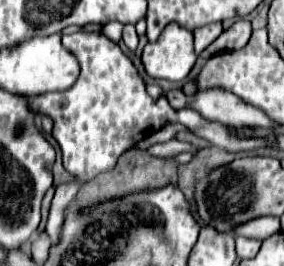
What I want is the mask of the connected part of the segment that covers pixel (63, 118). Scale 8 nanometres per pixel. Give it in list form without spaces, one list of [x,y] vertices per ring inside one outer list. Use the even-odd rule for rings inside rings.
[[[72,33],[72,35],[64,35],[62,43],[80,61],[78,81],[74,83],[74,87],[70,87],[66,91],[44,93],[44,95],[30,99],[30,105],[34,105],[36,113],[46,113],[52,117],[54,139],[60,145],[64,169],[70,175],[78,177],[78,185],[56,187],[56,193],[54,193],[54,199],[50,205],[50,213],[48,213],[48,223],[46,223],[46,233],[50,235],[52,243],[58,241],[58,231],[62,225],[64,211],[74,201],[80,187],[86,181],[94,179],[98,173],[112,169],[116,165],[116,159],[124,151],[128,151],[142,139],[150,137],[152,133],[156,133],[166,123],[180,121],[192,133],[196,133],[202,139],[210,141],[212,145],[216,145],[224,151],[232,151],[232,153],[268,147],[266,139],[234,137],[234,135],[230,135],[226,125],[204,121],[204,117],[200,117],[192,109],[178,111],[178,109],[172,109],[170,103],[162,97],[160,99],[148,97],[148,93],[144,89],[144,81],[140,79],[134,63],[124,55],[124,51],[118,47],[118,43],[110,41],[106,35],[102,35],[102,33]]]

